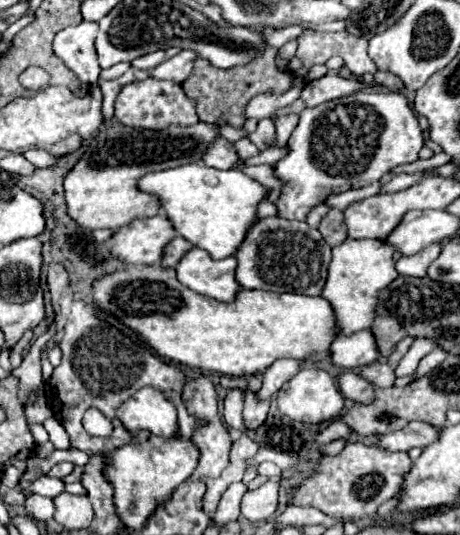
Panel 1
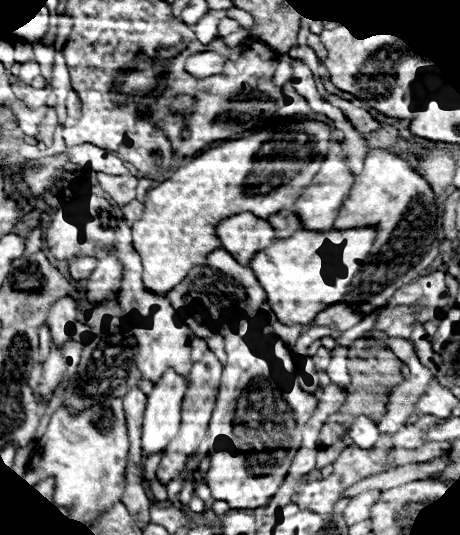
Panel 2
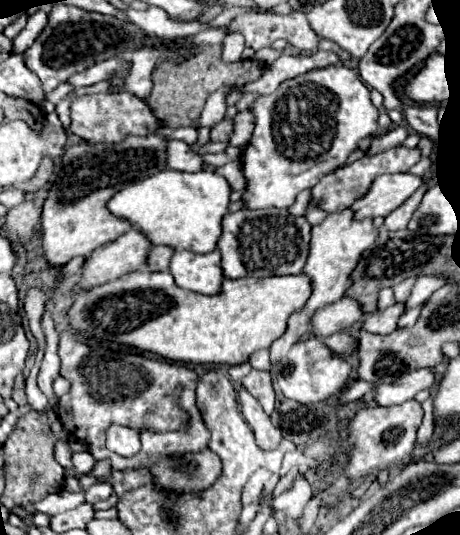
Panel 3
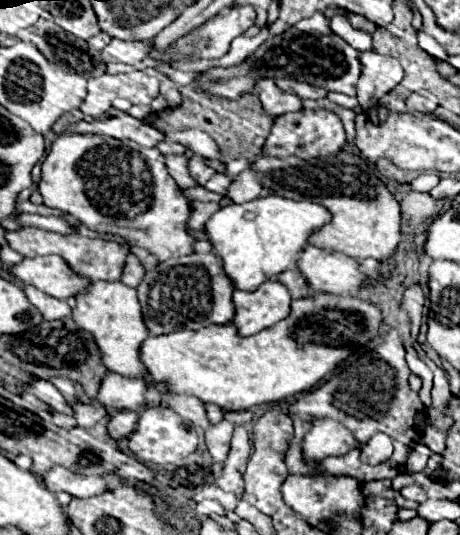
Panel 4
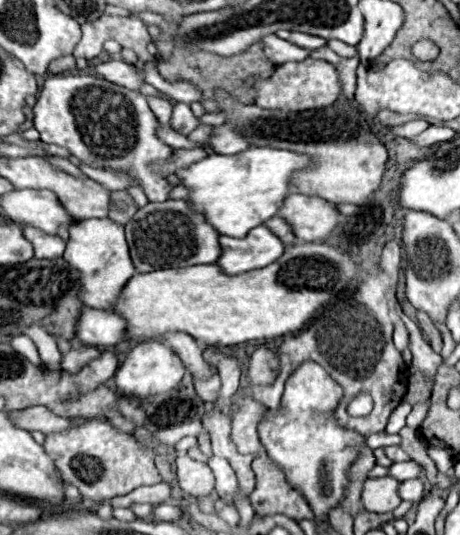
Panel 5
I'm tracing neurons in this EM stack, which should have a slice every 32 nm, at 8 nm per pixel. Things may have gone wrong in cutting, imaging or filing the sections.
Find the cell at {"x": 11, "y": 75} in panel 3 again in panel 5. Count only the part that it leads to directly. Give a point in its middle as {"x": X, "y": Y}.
{"x": 381, "y": 19}

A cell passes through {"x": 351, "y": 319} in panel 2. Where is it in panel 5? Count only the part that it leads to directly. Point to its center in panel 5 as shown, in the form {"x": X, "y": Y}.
{"x": 223, "y": 142}

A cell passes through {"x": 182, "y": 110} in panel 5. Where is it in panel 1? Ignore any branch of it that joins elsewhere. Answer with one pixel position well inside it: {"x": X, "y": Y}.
{"x": 263, "y": 138}

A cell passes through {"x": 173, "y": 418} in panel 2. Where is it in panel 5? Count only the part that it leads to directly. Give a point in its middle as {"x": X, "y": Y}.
{"x": 39, "y": 208}

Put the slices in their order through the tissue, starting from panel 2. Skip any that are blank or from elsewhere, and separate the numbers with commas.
2, 3, 4, 1, 5

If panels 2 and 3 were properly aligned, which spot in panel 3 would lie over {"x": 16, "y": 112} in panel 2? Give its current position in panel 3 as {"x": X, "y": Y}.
{"x": 303, "y": 514}

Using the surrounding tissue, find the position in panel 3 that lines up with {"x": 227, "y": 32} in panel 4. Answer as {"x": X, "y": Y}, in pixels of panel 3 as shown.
{"x": 165, "y": 0}

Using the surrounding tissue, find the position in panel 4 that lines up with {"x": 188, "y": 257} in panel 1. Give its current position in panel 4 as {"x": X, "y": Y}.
{"x": 278, "y": 290}

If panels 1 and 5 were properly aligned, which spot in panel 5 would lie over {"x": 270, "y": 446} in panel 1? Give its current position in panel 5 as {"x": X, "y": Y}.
{"x": 187, "y": 419}

